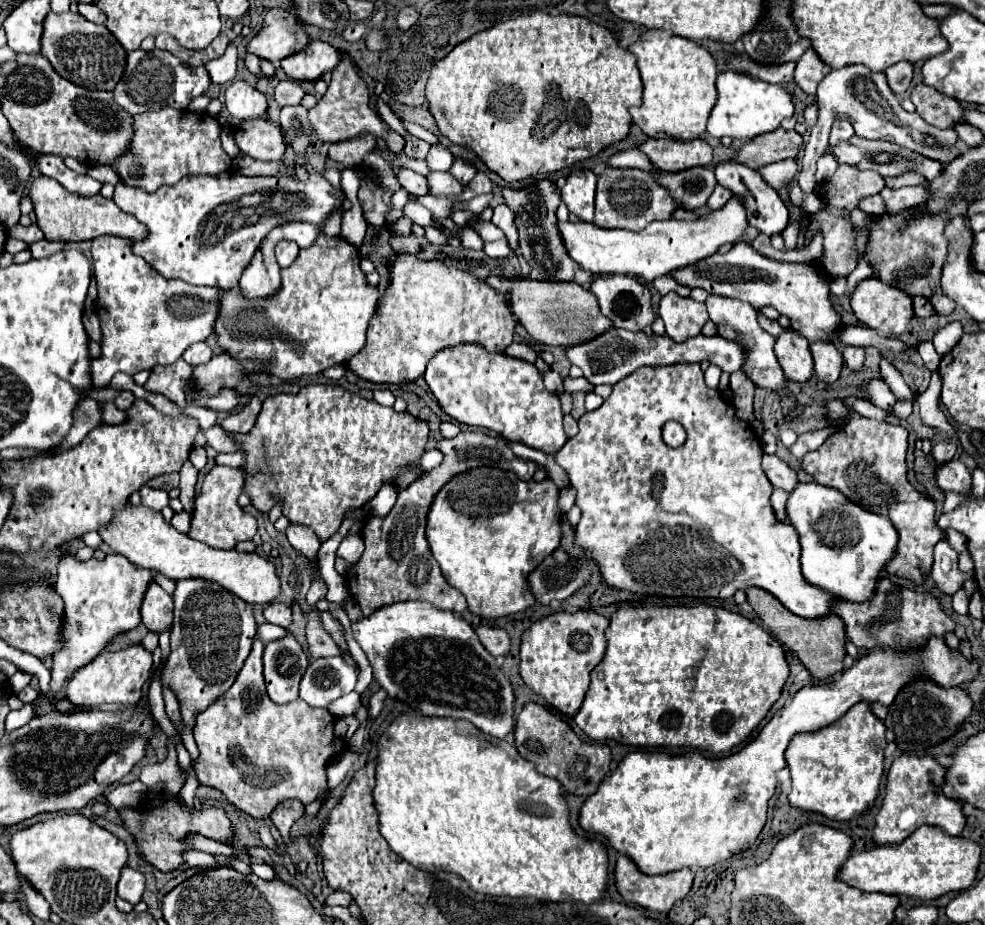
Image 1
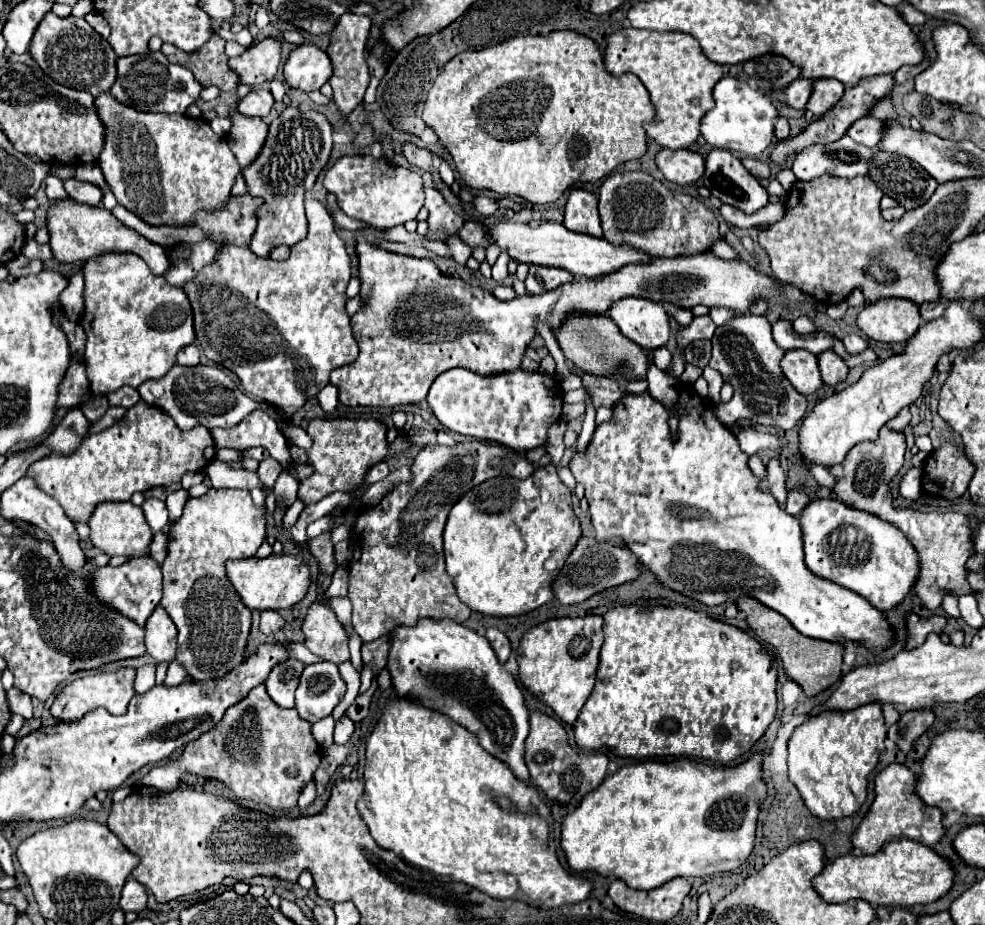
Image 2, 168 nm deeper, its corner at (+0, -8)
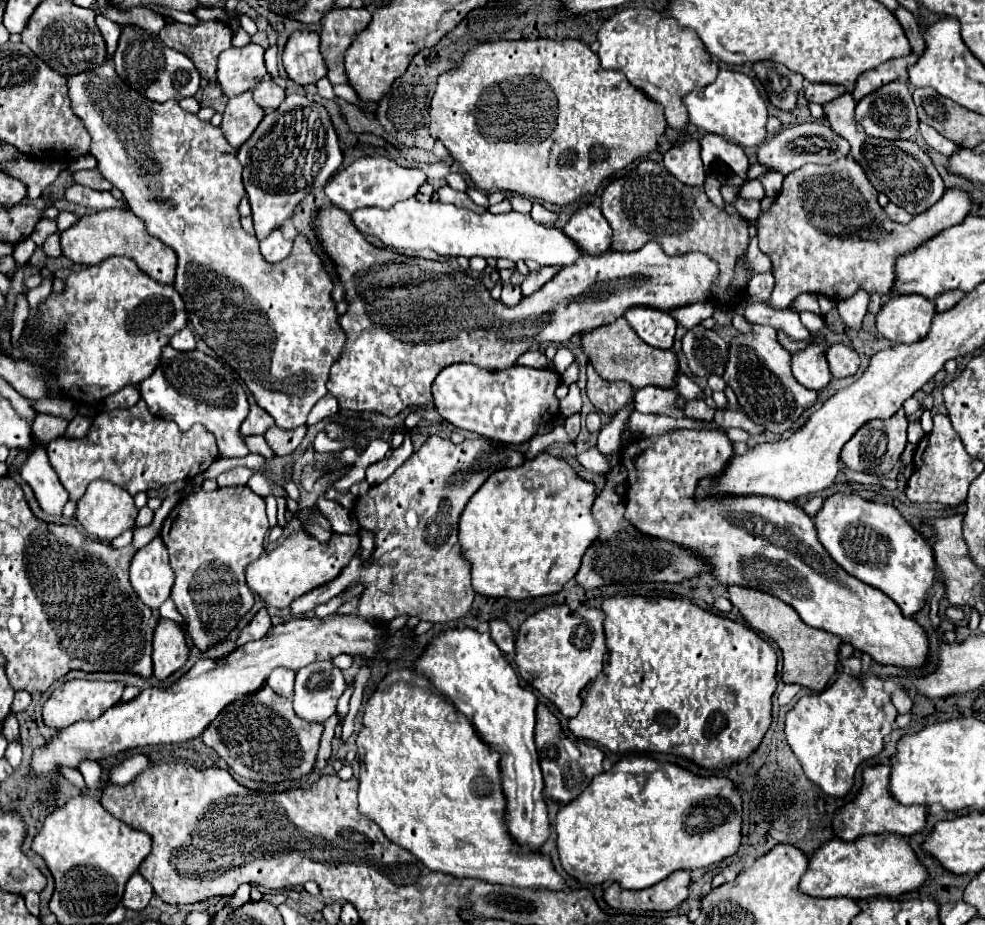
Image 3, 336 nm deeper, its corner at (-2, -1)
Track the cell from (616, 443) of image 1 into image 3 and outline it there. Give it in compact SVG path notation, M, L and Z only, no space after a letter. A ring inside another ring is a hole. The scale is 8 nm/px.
M675 431L659 437L645 437L637 441L637 449L643 451L635 459L635 469L627 477L625 495L625 517L651 533L653 537L663 537L675 541L677 545L695 549L703 553L707 561L715 561L715 579L725 585L743 585L759 591L767 591L787 605L791 605L799 617L815 629L831 631L839 635L845 643L855 647L855 651L871 655L881 665L895 665L901 669L921 669L929 663L929 635L915 621L905 619L901 609L883 591L855 579L843 567L839 567L831 557L827 557L825 547L817 537L813 519L797 505L785 503L769 497L733 497L725 501L705 499L695 503L693 493L701 477L719 475L733 453L733 443L721 431Z

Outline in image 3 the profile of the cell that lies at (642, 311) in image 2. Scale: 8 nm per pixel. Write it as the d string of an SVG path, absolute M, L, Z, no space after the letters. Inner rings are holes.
M633 307L625 313L625 319L635 329L635 333L651 347L659 349L671 349L675 339L677 321L659 309L647 309L647 307Z

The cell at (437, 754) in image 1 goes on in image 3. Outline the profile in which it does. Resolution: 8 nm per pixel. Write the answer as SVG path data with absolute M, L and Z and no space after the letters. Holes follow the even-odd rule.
M395 669L389 671L373 691L373 695L367 699L365 709L363 709L363 719L361 719L361 731L357 735L357 757L361 763L361 775L359 775L359 811L367 815L371 821L375 821L381 831L387 835L389 841L401 845L409 853L413 853L425 867L433 871L443 871L455 877L473 877L481 879L487 883L499 883L499 885L515 885L515 887L529 887L529 889L551 889L559 891L563 889L563 879L561 875L553 869L549 855L545 853L519 853L515 843L509 839L507 825L505 825L505 795L501 793L501 771L499 771L499 753L493 751L487 743L481 741L477 735L475 727L455 709L455 705L445 699L441 693L435 693L437 689L431 685L431 681L417 671L411 669Z

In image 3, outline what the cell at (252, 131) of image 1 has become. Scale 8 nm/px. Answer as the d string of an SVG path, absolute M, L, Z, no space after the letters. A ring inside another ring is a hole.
M249 90L227 101L219 129L227 139L227 143L239 149L239 145L243 145L247 137L251 137L261 119L263 119L263 109L253 101L253 93Z

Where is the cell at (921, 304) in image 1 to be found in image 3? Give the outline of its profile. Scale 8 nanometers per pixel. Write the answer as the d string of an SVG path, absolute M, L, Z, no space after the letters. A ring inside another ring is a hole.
M953 289L953 291L947 291L947 293L941 293L939 297L935 297L935 305L937 305L937 311L947 311L951 307L955 307L961 299L965 297L965 293L961 289Z

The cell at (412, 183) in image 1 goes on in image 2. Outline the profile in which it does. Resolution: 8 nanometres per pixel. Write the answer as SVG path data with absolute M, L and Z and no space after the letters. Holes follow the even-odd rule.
M423 188L425 194L425 208L429 210L429 232L437 234L439 230L453 234L459 232L463 228L463 220L461 216L457 216L451 206L447 206L447 202L443 200L443 196L439 194L439 190L435 188Z

